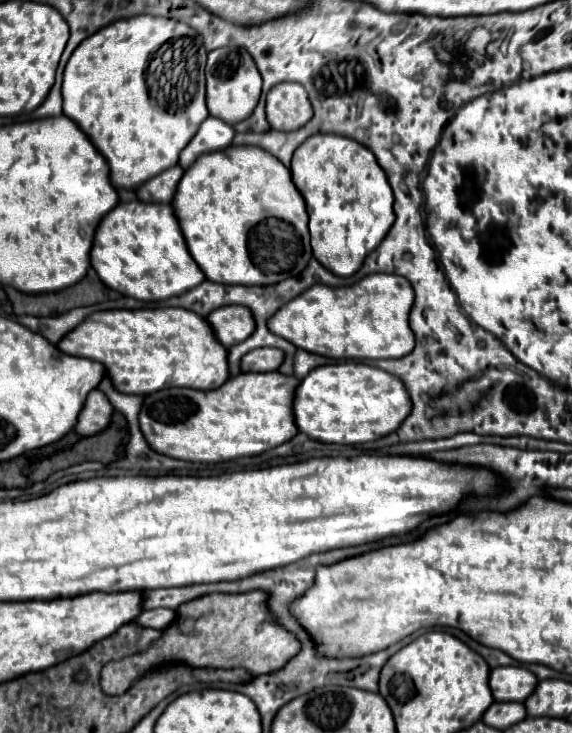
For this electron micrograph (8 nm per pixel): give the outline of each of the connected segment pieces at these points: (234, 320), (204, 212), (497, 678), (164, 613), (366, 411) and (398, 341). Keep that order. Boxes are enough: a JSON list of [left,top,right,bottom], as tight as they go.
[[208,304,256,348],[172,146,312,286],[490,666,538,702],[132,608,174,630],[296,362,412,444],[268,274,416,358]]

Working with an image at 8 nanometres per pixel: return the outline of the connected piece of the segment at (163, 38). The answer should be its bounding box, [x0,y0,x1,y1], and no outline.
[62,16,208,188]

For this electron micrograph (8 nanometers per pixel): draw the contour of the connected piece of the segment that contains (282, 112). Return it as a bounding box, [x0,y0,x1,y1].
[266,82,312,130]

